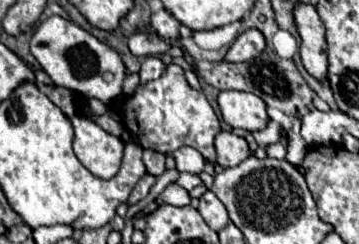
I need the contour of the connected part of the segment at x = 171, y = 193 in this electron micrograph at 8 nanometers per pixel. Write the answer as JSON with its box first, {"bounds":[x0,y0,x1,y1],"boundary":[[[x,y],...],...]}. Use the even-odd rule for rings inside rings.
{"bounds":[158,183,191,206],"boundary":[[[171,183],[158,196],[158,205],[171,204],[173,206],[186,206],[191,202],[191,197],[186,189],[176,183]]]}

